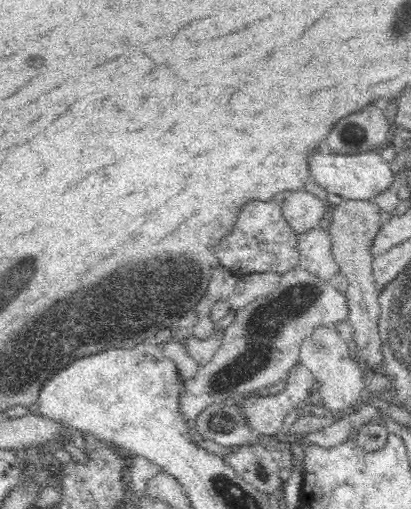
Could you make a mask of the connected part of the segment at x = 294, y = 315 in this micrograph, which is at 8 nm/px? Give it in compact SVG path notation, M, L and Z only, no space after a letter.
M299 267L284 272L280 284L268 295L258 297L235 313L235 320L224 331L221 346L215 357L201 366L189 381L185 381L181 391L181 415L192 421L209 405L236 401L243 396L257 394L262 390L273 390L274 386L285 381L291 369L300 362L300 348L307 337L312 337L318 328L335 330L341 321L348 319L348 301L343 292Z

